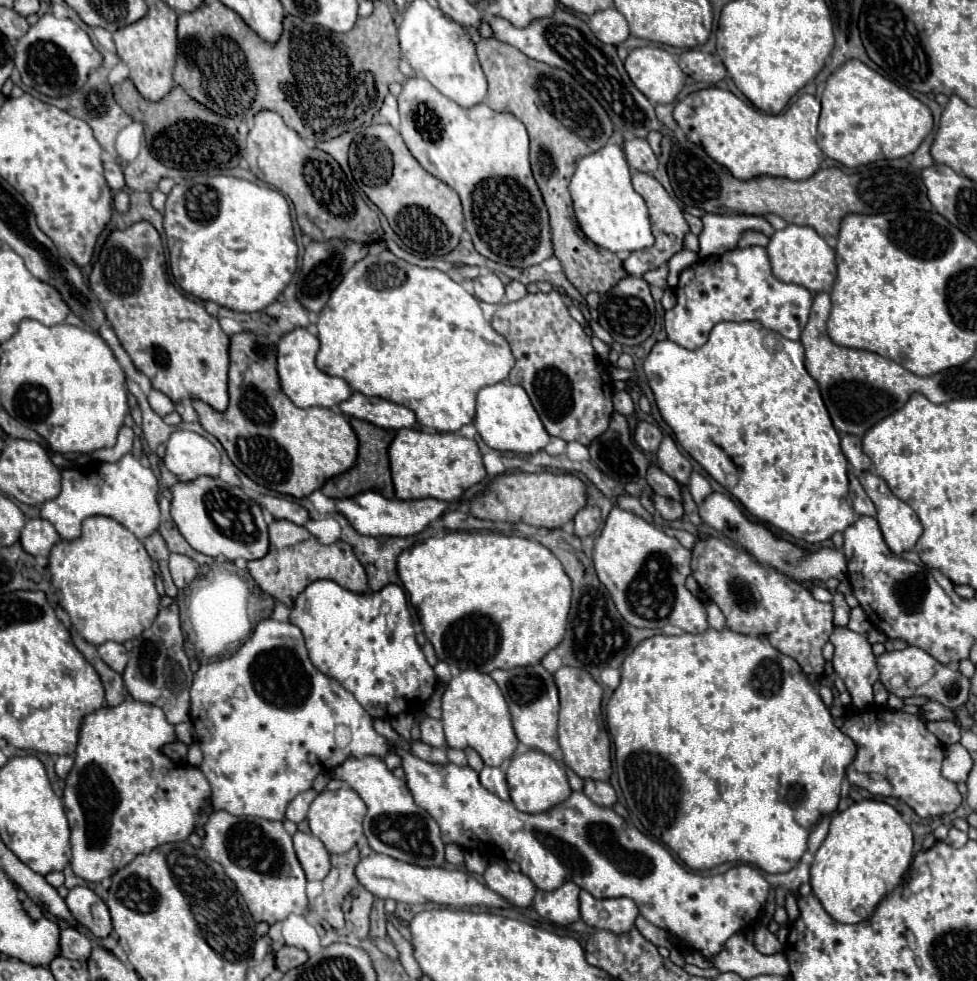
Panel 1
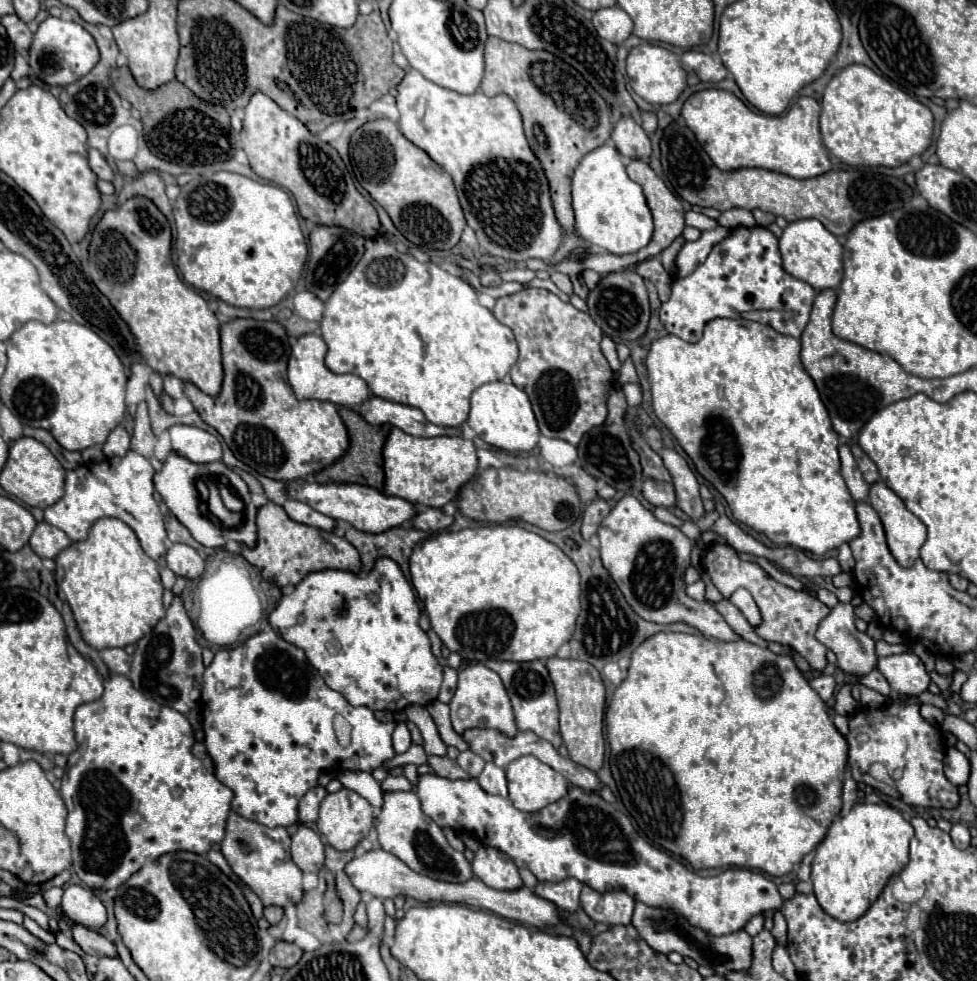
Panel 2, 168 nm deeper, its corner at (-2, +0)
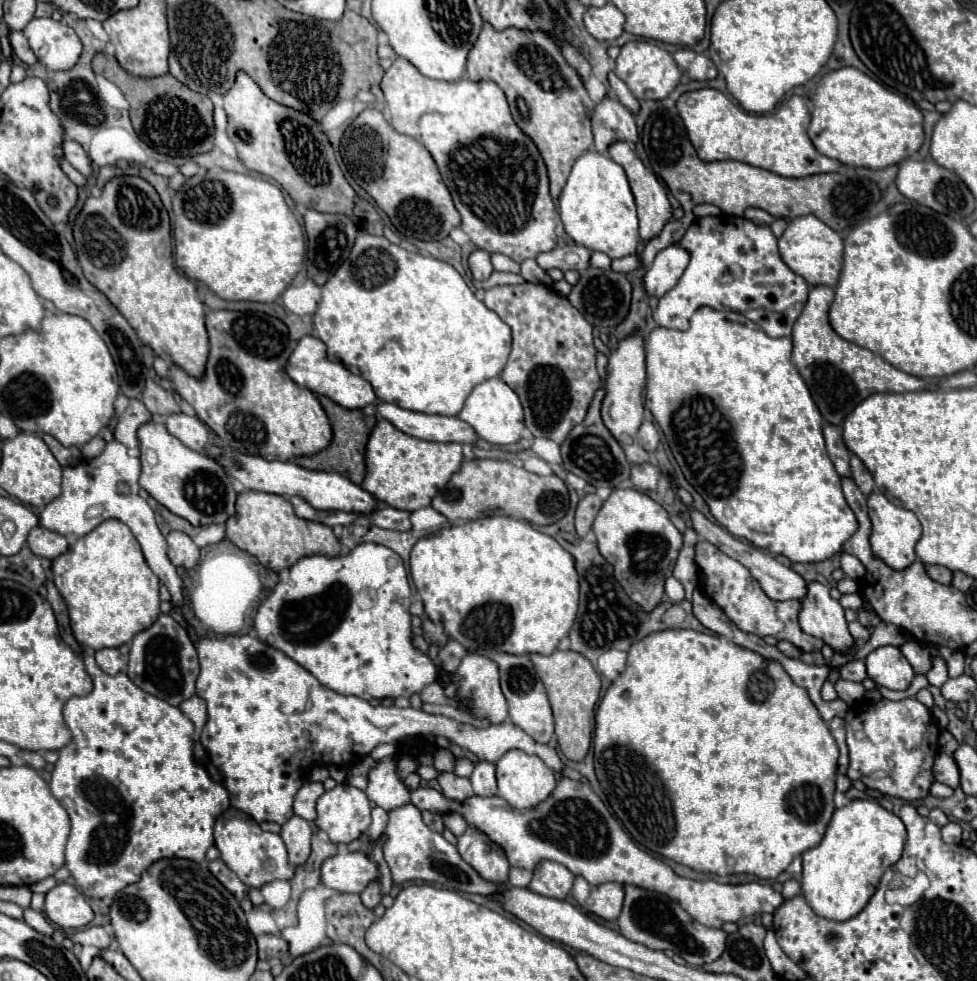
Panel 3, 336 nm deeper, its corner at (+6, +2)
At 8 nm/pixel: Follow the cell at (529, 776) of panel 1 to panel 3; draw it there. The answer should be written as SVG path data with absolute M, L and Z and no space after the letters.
M513 749L513 751L507 751L497 761L497 795L503 797L515 809L529 809L539 805L543 799L547 799L547 795L551 795L555 785L557 785L555 771L549 769L535 755L527 755L525 751Z

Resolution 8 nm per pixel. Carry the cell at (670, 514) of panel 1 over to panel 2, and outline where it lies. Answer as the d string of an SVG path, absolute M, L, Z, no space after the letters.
M645 477L643 481L643 497L655 507L673 507L675 505L675 489L667 481L655 481Z

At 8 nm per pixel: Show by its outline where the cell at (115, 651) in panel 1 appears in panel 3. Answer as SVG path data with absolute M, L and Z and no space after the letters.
M99 649L95 651L95 659L107 675L117 675L127 669L127 657L121 655L119 649Z

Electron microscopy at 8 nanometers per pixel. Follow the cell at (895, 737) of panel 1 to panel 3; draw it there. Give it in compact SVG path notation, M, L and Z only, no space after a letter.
M915 697L903 701L881 699L873 705L869 705L869 701L859 701L849 707L845 727L851 759L847 769L849 779L861 780L868 788L903 801L915 801L929 795L929 789L935 783L933 759L939 751L939 727L923 703Z

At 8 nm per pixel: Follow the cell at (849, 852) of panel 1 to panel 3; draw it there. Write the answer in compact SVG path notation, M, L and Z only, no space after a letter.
M857 799L841 809L835 809L827 825L827 833L823 841L817 847L803 853L803 883L801 883L803 891L801 894L819 917L825 917L831 921L847 921L855 917L875 893L885 869L895 865L897 859L901 857L905 837L907 837L907 831L903 827L903 821L891 811L883 809L876 799Z

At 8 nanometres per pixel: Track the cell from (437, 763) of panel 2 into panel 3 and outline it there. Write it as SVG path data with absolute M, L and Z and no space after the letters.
M445 771L445 773L439 773L437 775L437 781L441 785L443 795L447 795L451 799L465 801L467 797L473 795L473 787L471 787L471 781L467 777L457 777L455 773Z

